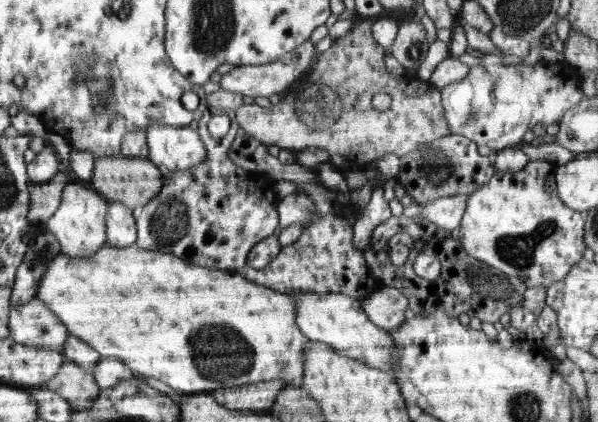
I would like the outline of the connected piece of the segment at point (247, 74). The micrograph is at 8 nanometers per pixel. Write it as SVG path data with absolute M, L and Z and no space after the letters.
M307 41L298 45L293 52L290 52L286 57L267 63L265 65L240 65L235 66L228 73L223 74L219 85L221 88L232 91L233 93L240 93L241 95L248 95L249 97L270 97L273 93L283 95L288 89L296 84L301 77L306 76L310 67L314 64L314 57L317 53L315 49L316 44Z

